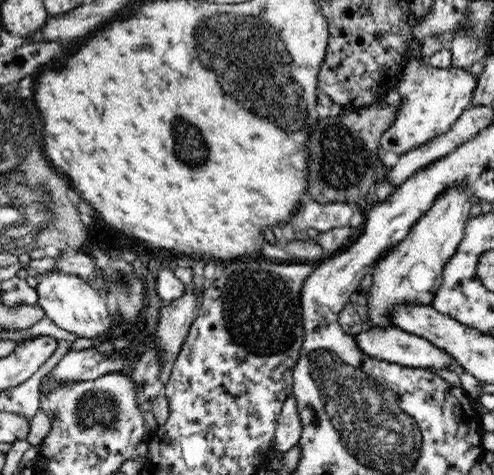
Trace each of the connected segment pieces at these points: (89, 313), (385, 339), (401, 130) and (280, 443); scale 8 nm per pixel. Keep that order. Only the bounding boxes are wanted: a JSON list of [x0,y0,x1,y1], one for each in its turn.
[[38,272,119,343],[354,326,464,372],[380,57,478,154],[274,394,302,452]]

